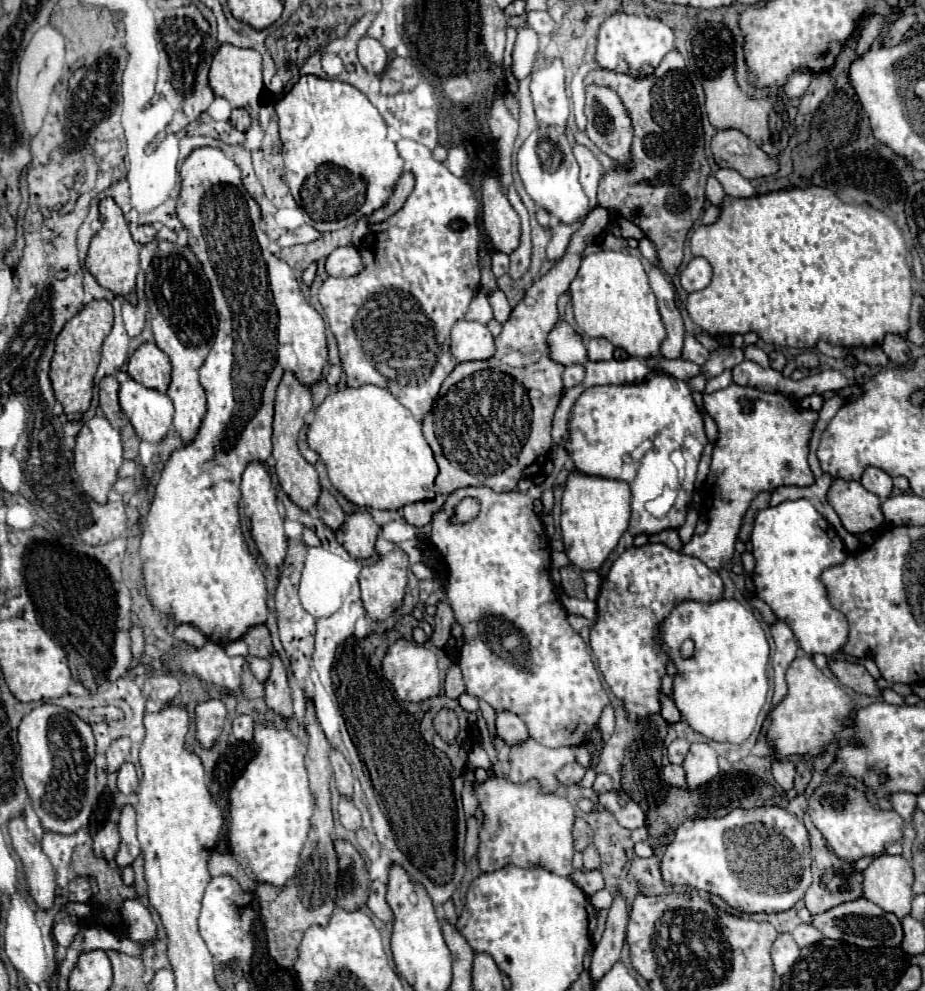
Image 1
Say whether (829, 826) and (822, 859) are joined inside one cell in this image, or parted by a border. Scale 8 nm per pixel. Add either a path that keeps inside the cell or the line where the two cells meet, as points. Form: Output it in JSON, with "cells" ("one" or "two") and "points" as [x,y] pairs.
{"cells":"two","points":[[806,810],[810,815],[810,820],[821,832],[822,838],[830,850],[835,852],[841,859],[854,862]]}

